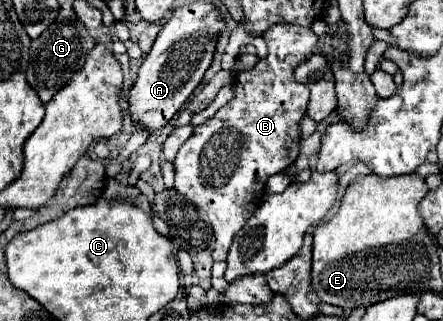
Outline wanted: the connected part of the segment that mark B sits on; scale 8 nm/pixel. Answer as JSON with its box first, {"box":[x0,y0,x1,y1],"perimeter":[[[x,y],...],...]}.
{"box":[174,23,318,261],"perimeter":[[[278,23],[266,31],[268,57],[258,61],[254,69],[240,73],[234,81],[236,97],[222,107],[210,121],[196,125],[194,133],[188,141],[178,149],[174,157],[176,179],[174,189],[204,209],[210,217],[214,229],[214,261],[226,261],[228,247],[234,235],[246,225],[246,221],[256,213],[266,189],[266,181],[270,175],[286,171],[300,153],[300,119],[306,115],[308,107],[308,87],[294,81],[294,69],[308,55],[314,53],[318,37],[308,27]]]}

